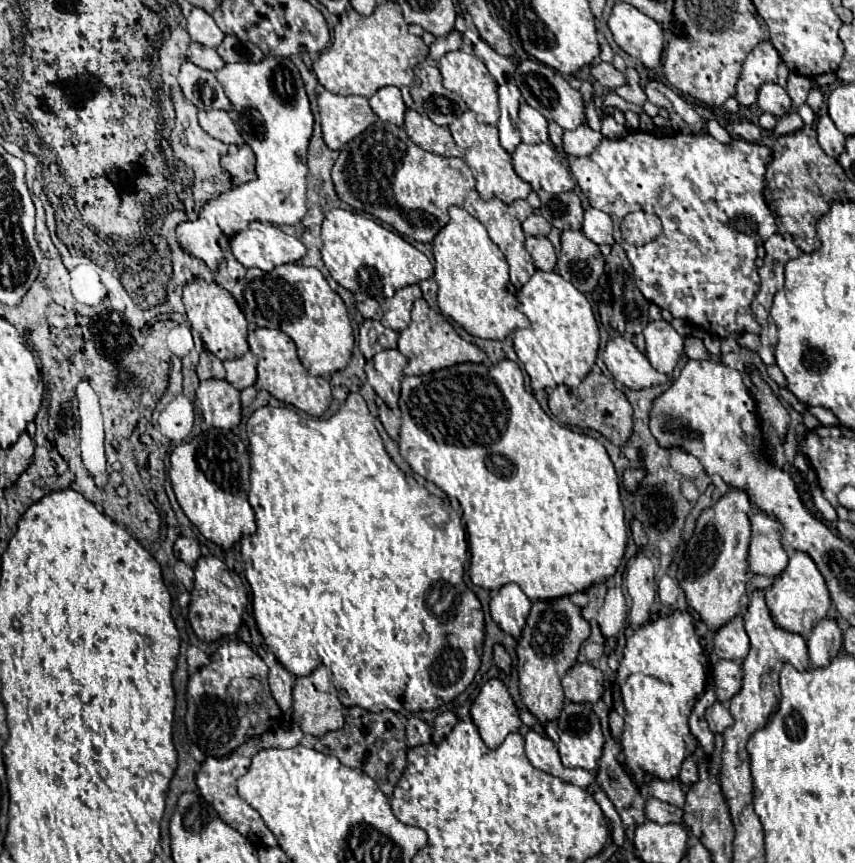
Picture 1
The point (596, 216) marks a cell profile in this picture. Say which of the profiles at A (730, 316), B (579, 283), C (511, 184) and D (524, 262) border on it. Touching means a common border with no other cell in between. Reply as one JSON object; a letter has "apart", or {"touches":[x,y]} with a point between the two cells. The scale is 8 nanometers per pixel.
{"A":{"touches":[607,215]},"B":{"touches":[588,237]},"C":"apart","D":"apart"}

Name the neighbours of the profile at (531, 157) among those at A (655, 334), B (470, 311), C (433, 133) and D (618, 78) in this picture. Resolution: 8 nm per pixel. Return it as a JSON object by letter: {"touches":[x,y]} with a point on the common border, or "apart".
{"A":"apart","B":"apart","C":"apart","D":"apart"}

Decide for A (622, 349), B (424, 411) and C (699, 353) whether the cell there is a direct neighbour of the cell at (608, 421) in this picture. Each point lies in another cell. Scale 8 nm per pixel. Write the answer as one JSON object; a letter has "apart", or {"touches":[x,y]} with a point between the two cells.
{"A":{"touches":[615,381]},"B":{"touches":[560,422]},"C":"apart"}

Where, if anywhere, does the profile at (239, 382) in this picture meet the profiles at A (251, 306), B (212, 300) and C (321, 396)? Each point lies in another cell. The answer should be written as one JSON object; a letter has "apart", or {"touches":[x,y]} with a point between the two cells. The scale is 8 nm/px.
{"A":"apart","B":{"touches":[236,357]},"C":{"touches":[256,364]}}

